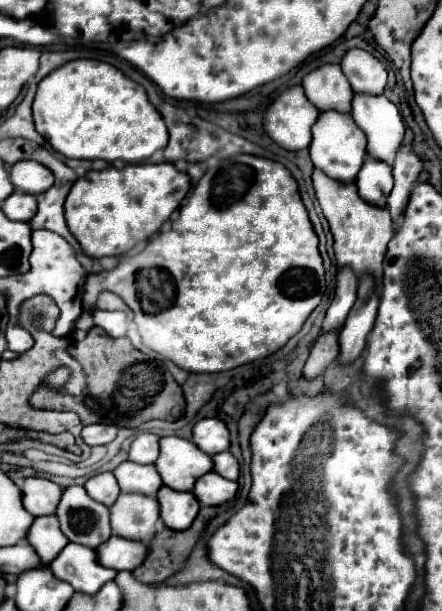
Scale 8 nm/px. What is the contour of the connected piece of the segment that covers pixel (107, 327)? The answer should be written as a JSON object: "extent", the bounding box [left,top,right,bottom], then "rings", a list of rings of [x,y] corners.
{"extent":[93,311,127,337],"rings":[[[93,311],[93,321],[109,337],[125,337],[127,333],[127,315],[123,311]]]}

